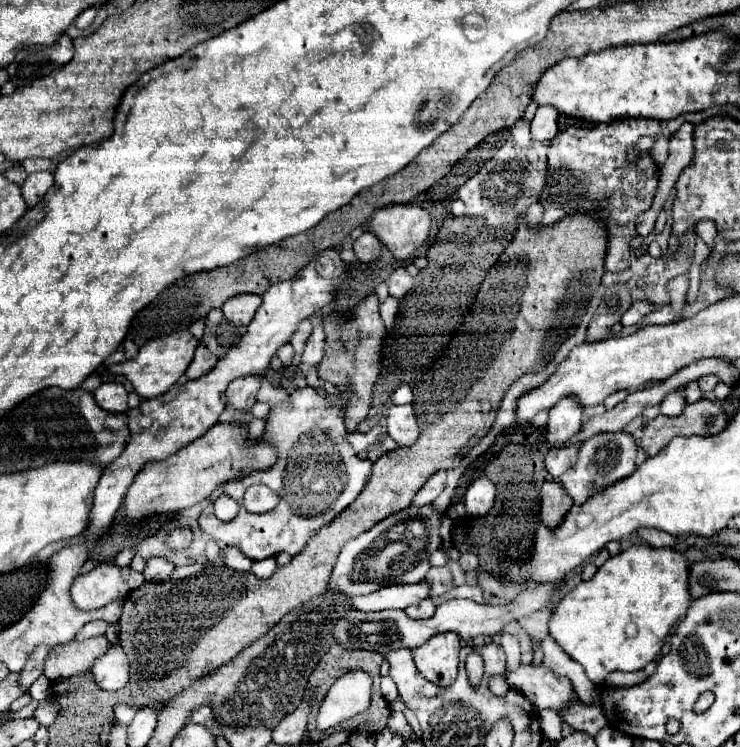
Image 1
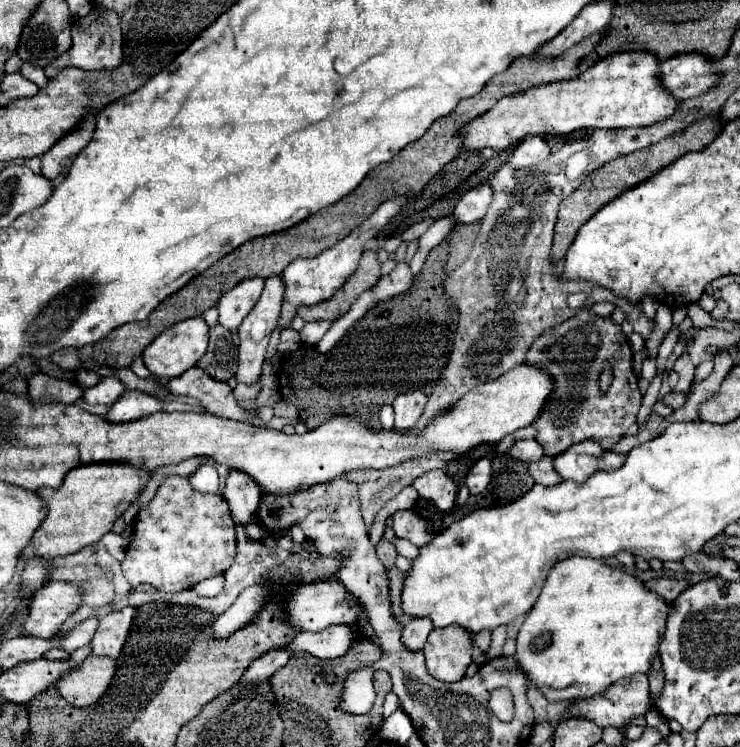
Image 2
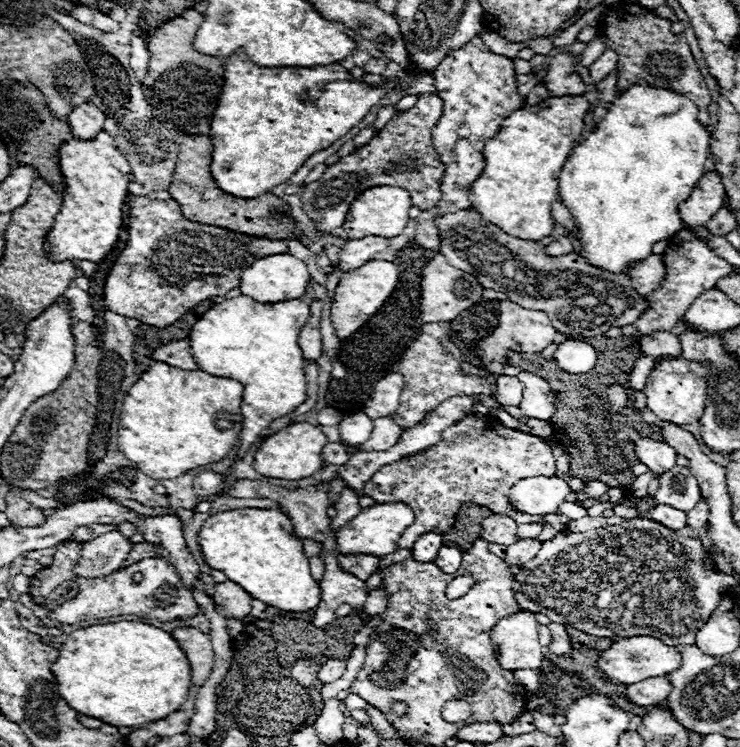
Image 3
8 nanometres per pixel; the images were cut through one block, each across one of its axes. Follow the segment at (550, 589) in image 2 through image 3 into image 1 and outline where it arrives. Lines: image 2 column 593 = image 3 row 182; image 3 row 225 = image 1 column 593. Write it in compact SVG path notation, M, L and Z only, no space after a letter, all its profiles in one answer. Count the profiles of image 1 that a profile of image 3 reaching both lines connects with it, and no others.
M630 546L618 556L610 556L604 566L590 578L580 582L570 590L558 606L552 610L548 628L556 644L578 664L594 684L602 684L610 672L638 672L660 652L670 630L684 618L690 598L688 598L688 560L684 554L672 548L650 548L650 546Z

